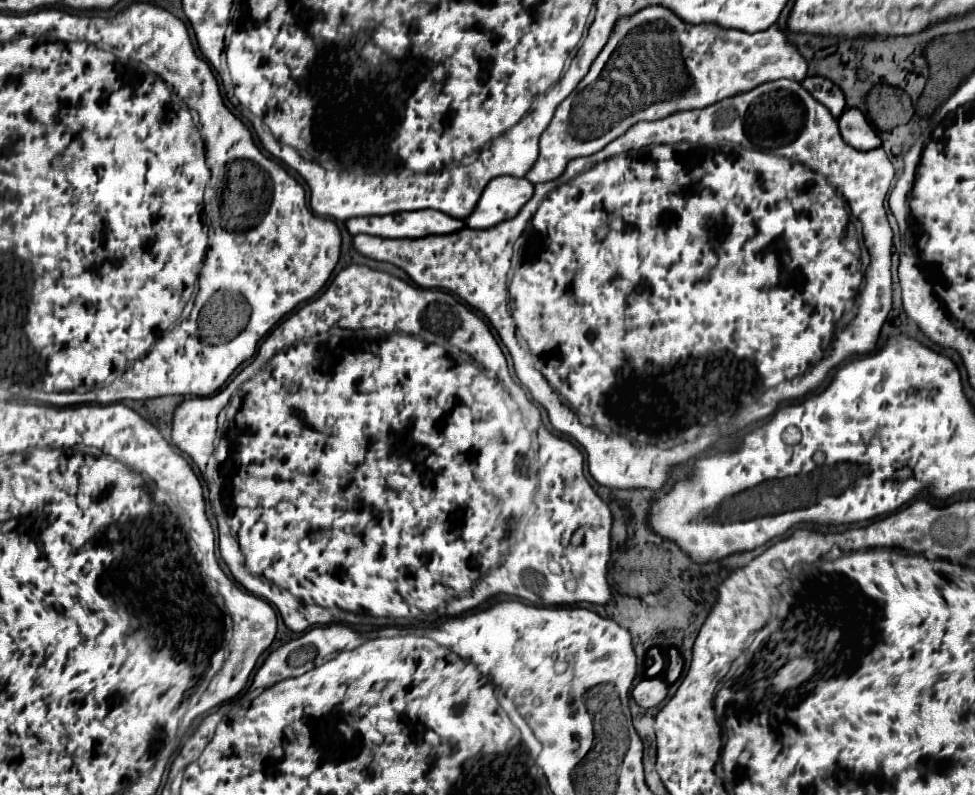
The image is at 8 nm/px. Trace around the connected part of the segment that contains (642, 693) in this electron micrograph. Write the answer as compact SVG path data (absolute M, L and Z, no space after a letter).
M652 677L652 679L642 679L634 689L632 697L640 707L656 707L658 703L664 701L668 693L668 685L662 677Z

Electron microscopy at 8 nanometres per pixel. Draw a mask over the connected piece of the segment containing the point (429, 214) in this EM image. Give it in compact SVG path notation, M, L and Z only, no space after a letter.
M404 211L396 215L354 217L346 221L346 227L352 235L368 233L380 237L426 237L458 231L464 223L460 219L440 215L440 211Z

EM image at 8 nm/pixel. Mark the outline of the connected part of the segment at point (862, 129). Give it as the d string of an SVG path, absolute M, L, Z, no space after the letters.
M854 107L844 109L844 113L838 117L838 125L840 125L840 133L848 145L862 149L862 151L880 147L880 137L868 125L866 117L858 109L854 109Z

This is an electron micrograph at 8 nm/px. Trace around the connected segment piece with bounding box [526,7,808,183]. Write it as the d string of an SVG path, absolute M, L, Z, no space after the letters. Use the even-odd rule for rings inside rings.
M646 7L628 19L620 19L616 25L616 35L612 35L602 53L596 57L588 75L578 83L574 93L558 105L552 123L540 137L540 155L526 173L526 179L530 183L542 183L560 177L570 159L592 155L604 149L610 141L626 133L628 127L638 121L656 121L676 111L702 109L740 91L750 91L760 83L782 77L802 81L806 71L806 61L800 57L796 47L786 41L786 35L776 25L766 29L766 33L750 35L734 29L722 29L718 25L688 25L664 7ZM638 59L646 59L646 69L642 71L646 77L636 77L640 73Z

